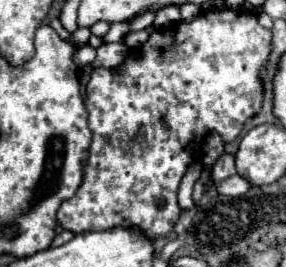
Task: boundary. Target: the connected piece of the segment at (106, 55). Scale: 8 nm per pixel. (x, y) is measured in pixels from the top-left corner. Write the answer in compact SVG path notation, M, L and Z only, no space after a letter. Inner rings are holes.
M116 42L116 44L102 44L96 50L96 58L90 66L104 66L104 68L114 68L118 64L124 62L124 58L128 56L130 48L124 42Z

